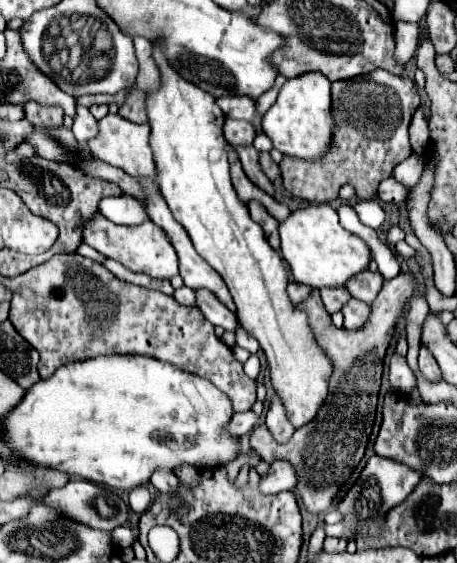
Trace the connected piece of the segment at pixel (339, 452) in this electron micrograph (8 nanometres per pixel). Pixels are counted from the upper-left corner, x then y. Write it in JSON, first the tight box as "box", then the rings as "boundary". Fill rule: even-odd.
{"box":[251,273,415,513],"boundary":[[[399,273],[395,279],[385,281],[381,293],[377,295],[371,317],[367,325],[359,331],[347,331],[337,329],[331,323],[331,315],[325,311],[323,301],[319,297],[319,289],[311,293],[311,299],[305,299],[301,307],[305,307],[311,327],[315,331],[315,337],[319,339],[319,345],[327,349],[327,355],[331,355],[331,361],[335,363],[335,371],[331,375],[329,395],[325,399],[325,405],[319,409],[317,417],[297,429],[289,443],[279,445],[271,439],[271,433],[267,431],[267,425],[261,421],[251,431],[251,447],[261,455],[263,461],[273,463],[277,459],[287,459],[293,463],[299,483],[295,493],[303,499],[303,505],[311,513],[327,511],[341,485],[349,479],[355,465],[361,461],[371,427],[375,421],[375,409],[377,409],[377,393],[381,385],[381,373],[383,373],[383,357],[385,351],[393,339],[397,321],[407,305],[407,301],[415,293],[415,277],[411,273]]]}

